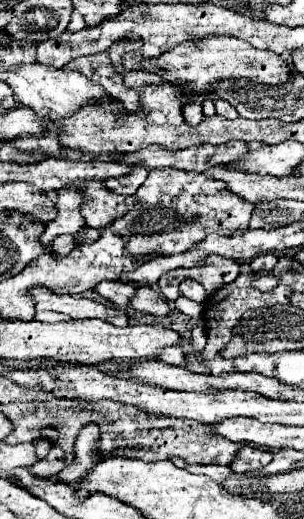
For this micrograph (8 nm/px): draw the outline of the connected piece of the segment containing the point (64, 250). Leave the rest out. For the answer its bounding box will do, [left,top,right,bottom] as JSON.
[52,236,76,256]

